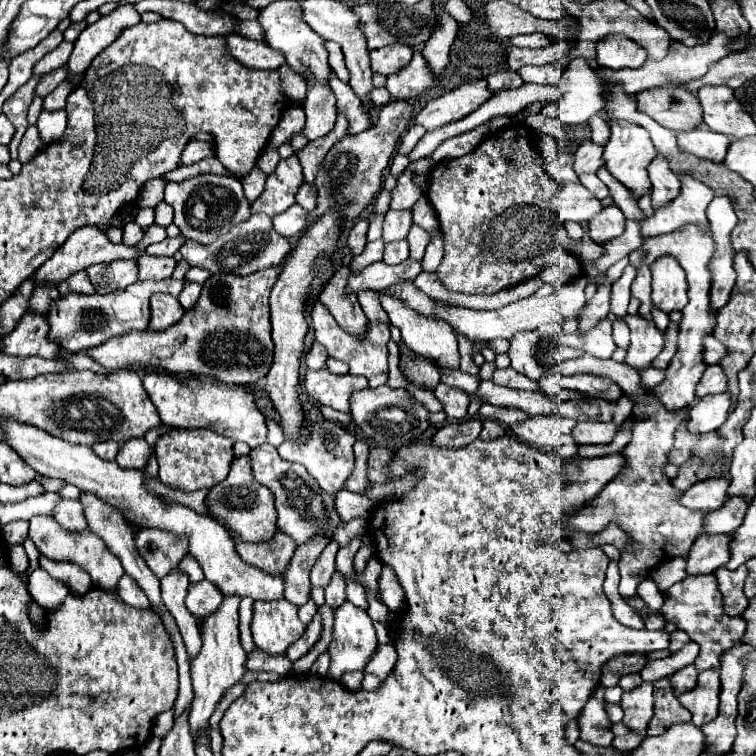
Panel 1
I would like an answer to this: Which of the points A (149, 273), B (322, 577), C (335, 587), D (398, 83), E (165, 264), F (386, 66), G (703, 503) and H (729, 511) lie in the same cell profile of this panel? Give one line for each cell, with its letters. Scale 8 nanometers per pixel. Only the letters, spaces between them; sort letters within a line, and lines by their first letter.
A E
B
C
D
F
G
H

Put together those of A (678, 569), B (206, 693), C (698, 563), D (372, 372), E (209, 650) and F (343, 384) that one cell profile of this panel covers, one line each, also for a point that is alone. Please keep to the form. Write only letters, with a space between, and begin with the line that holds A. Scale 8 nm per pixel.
A
B E
C
D
F

